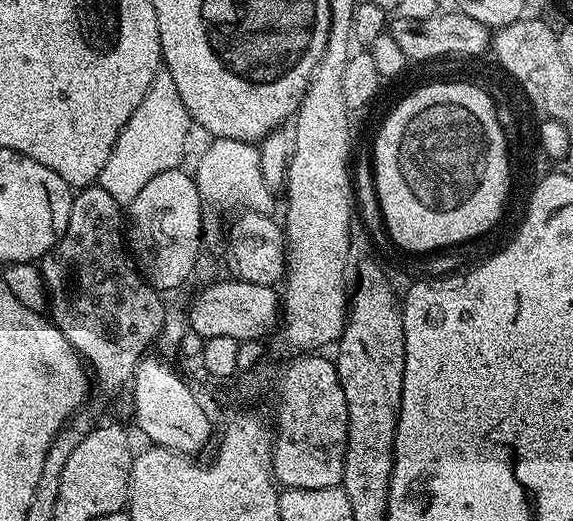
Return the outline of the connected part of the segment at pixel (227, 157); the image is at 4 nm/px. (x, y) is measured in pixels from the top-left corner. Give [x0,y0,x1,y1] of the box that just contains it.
[193,137,275,214]

